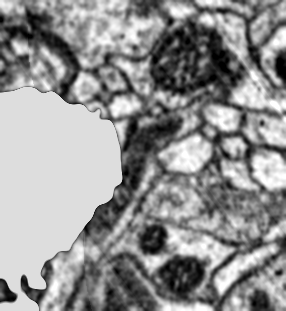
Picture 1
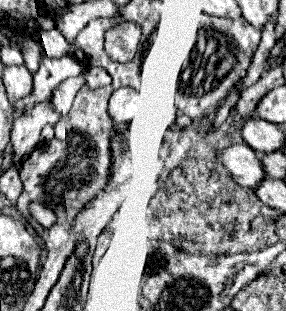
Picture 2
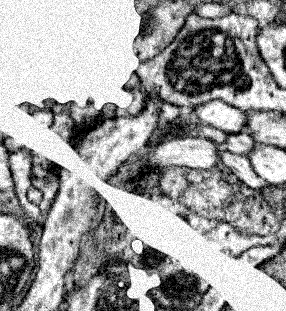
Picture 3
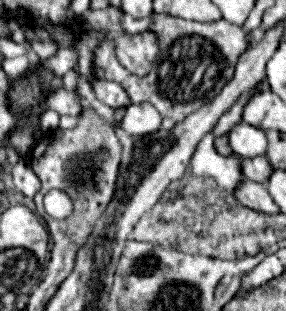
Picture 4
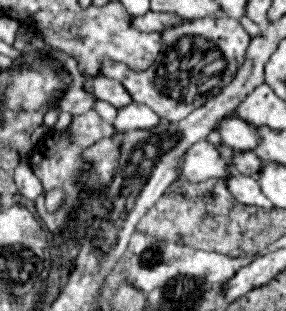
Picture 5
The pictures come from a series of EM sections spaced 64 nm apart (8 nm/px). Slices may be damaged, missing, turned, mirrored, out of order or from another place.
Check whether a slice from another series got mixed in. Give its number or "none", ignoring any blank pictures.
none

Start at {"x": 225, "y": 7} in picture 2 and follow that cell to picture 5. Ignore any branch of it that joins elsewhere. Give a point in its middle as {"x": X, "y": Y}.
{"x": 187, "y": 0}

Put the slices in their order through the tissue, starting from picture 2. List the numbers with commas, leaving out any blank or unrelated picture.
2, 4, 5, 1, 3

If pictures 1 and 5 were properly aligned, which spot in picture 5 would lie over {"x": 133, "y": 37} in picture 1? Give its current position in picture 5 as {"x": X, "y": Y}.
{"x": 136, "y": 48}

